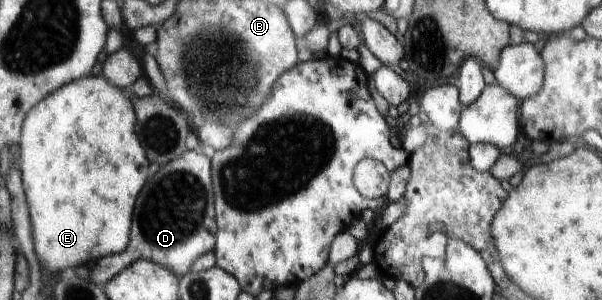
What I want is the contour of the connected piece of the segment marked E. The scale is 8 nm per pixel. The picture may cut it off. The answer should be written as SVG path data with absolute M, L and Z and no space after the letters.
M105 75L87 77L87 79L81 79L81 81L75 81L71 83L69 87L61 87L57 89L55 93L51 93L45 101L41 101L41 105L33 107L33 113L29 113L24 120L25 123L25 135L21 135L21 155L19 155L19 169L23 173L23 189L25 189L25 195L27 195L27 207L29 207L29 217L31 217L31 233L33 233L33 245L35 245L35 253L37 253L37 259L41 263L45 263L45 269L49 271L63 271L63 269L69 269L69 267L77 267L80 264L85 265L85 261L89 259L102 259L109 255L121 254L121 251L125 250L125 247L129 244L130 228L131 228L131 215L133 215L133 207L135 207L135 199L143 187L143 183L147 181L147 171L149 171L149 161L133 133L133 123L135 123L135 117L133 117L133 109L131 109L131 103L129 99L123 95L121 89L109 85L105 81Z

